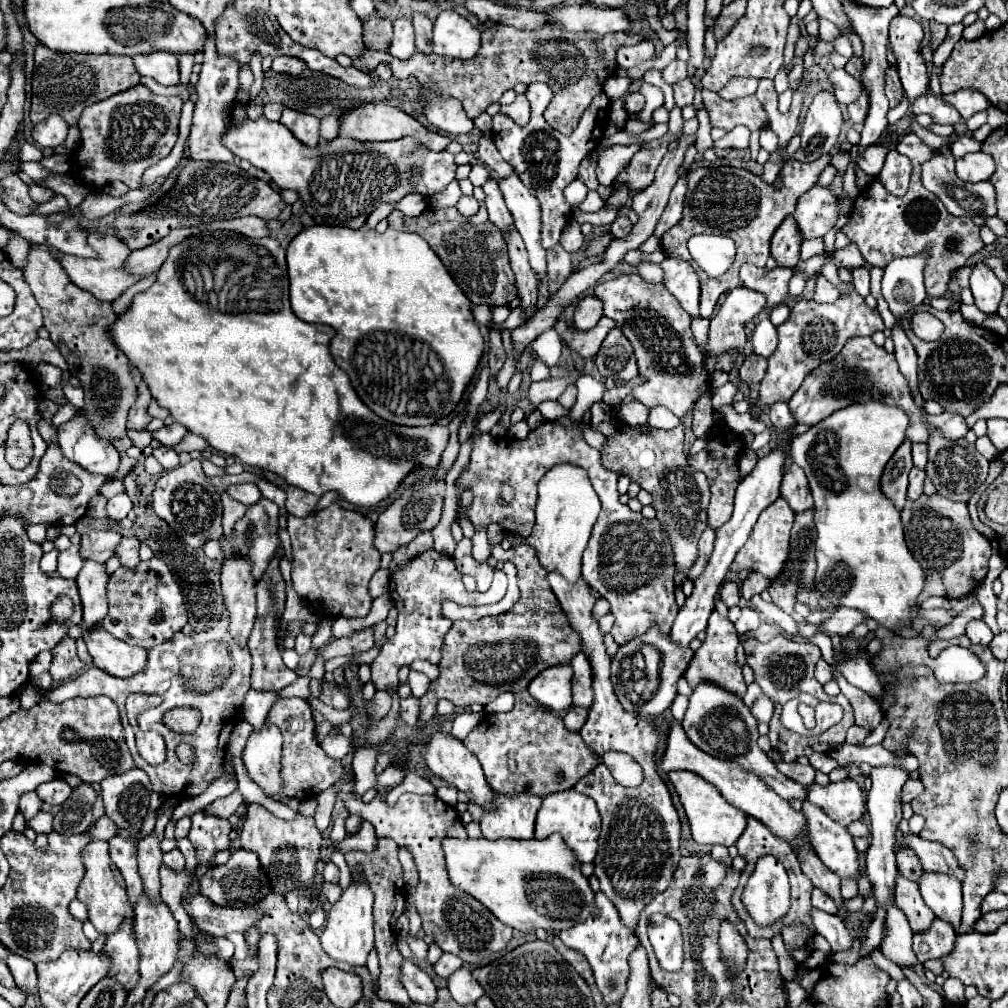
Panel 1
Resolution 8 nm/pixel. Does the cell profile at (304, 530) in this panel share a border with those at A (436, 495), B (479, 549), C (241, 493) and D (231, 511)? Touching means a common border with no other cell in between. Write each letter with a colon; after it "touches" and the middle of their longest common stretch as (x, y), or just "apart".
A: touches (373, 541)
B: apart
C: apart
D: apart

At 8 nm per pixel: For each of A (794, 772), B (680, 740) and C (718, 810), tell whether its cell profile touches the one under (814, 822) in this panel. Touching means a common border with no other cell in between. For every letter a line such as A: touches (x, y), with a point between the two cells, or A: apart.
A: apart
B: touches (808, 830)
C: apart

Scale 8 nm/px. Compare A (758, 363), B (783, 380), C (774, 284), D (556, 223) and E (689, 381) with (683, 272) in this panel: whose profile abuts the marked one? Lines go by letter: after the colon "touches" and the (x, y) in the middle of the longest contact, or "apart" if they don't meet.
A: apart
B: apart
C: apart
D: apart
E: touches (677, 300)

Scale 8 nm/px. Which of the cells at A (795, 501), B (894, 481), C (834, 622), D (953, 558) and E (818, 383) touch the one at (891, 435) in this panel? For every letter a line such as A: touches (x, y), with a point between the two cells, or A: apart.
A: touches (807, 480)
B: touches (881, 475)
C: touches (854, 609)
D: touches (912, 557)
E: touches (867, 401)

